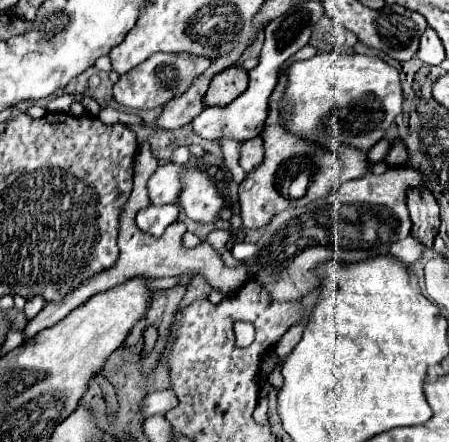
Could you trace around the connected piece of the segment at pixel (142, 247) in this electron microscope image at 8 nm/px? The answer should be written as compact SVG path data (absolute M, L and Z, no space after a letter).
M148 142L139 144L135 158L134 158L134 175L133 175L133 189L128 197L128 203L122 209L122 217L120 217L120 233L118 233L118 247L120 247L120 257L118 261L106 269L100 271L96 275L92 275L88 281L76 285L76 289L72 289L72 293L68 293L64 297L64 301L52 301L48 303L44 309L26 325L26 339L34 337L36 333L40 333L42 329L48 329L52 325L56 325L58 321L62 321L72 309L84 305L90 297L104 293L108 289L112 289L114 285L120 285L128 279L136 279L136 277L168 277L168 275L196 275L202 273L206 277L206 281L212 285L212 289L220 291L224 297L230 297L232 293L236 293L246 281L246 269L244 267L226 267L220 259L220 255L208 245L208 243L198 243L196 247L188 249L182 245L182 235L186 233L186 225L176 221L168 226L162 237L152 237L142 233L140 229L136 229L135 216L137 212L149 206L149 197L146 189L148 175L158 167L158 161L152 157L151 146Z

